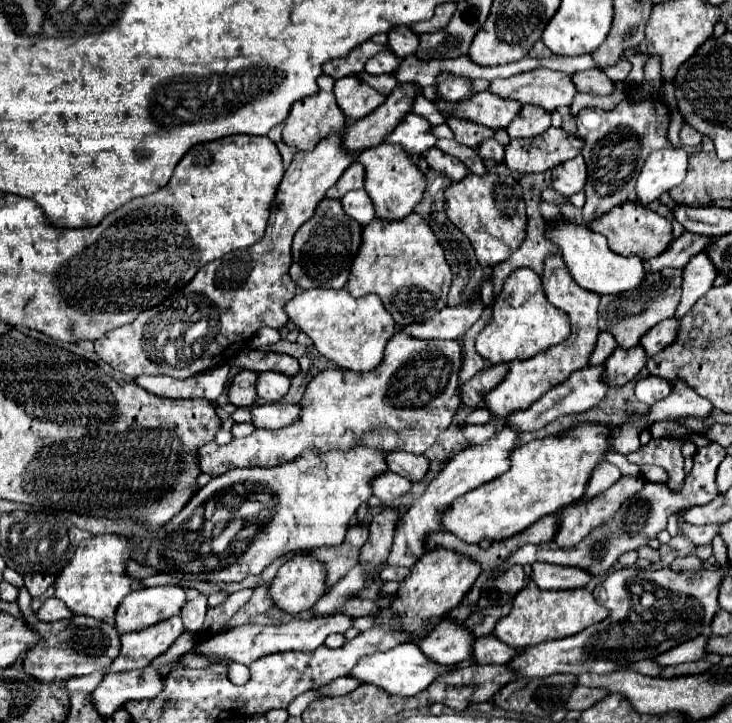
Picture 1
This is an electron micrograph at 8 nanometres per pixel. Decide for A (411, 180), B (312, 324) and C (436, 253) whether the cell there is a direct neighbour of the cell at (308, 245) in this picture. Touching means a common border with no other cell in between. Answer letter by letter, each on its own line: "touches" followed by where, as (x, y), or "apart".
A: touches (364, 171)
B: touches (325, 288)
C: touches (355, 256)

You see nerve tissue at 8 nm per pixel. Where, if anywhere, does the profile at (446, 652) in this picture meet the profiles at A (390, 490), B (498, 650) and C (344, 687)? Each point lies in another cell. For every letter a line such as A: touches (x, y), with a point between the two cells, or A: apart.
A: apart
B: touches (472, 647)
C: apart

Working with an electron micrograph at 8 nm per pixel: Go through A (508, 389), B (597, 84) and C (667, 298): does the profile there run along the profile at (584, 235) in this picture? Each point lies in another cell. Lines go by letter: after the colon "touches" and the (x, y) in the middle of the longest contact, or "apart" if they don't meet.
A: touches (573, 278)
B: apart
C: touches (627, 289)

